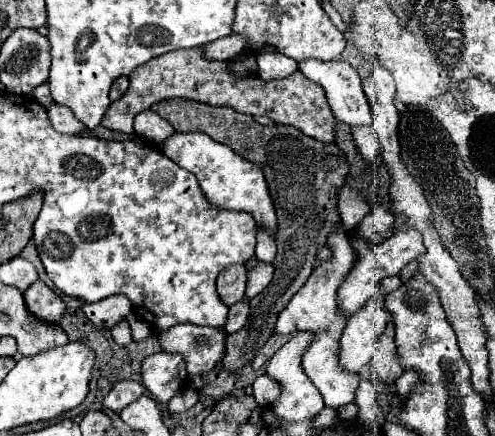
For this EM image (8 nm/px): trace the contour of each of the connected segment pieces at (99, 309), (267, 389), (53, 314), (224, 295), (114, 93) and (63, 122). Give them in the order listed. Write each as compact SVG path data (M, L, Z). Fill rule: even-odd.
M113 295L97 303L83 303L81 311L97 329L113 329L131 313L131 301L125 295Z
M261 375L255 379L253 383L253 397L261 403L261 405L267 405L267 403L273 403L279 395L279 389L277 385L271 381L269 375Z
M41 279L25 291L25 303L33 315L51 323L59 323L61 313L65 311L65 303L61 301L61 297L55 295Z
M231 265L217 277L217 293L225 305L233 305L245 297L247 269L245 265Z
M119 77L113 85L111 85L111 101L117 101L129 87L129 77Z
M51 105L47 109L49 113L49 119L53 123L53 127L59 131L59 133L69 133L69 135L79 135L81 131L85 131L85 125L81 125L81 121L77 121L73 117L73 111L71 109L65 109L63 105Z

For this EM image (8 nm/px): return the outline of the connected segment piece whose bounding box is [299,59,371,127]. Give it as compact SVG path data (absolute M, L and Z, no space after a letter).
M307 59L307 61L299 63L299 71L325 89L327 99L329 99L329 107L331 107L337 121L341 121L349 127L353 127L353 125L371 125L371 105L365 97L359 73L349 63L345 63L345 61Z

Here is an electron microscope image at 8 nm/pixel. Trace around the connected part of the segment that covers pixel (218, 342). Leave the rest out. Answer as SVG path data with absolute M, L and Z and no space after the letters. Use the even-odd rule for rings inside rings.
M175 325L161 337L161 347L181 353L189 375L207 375L225 357L225 329Z

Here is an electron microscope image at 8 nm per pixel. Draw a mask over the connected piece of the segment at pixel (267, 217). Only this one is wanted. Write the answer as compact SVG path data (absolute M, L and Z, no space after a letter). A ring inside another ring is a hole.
M173 133L171 137L163 141L161 149L173 163L191 171L197 177L205 199L213 203L213 207L231 209L231 211L235 209L249 211L253 213L257 223L267 227L267 231L275 233L277 217L275 217L275 209L267 191L267 183L261 169L257 169L253 163L233 153L227 145L215 143L205 133Z

